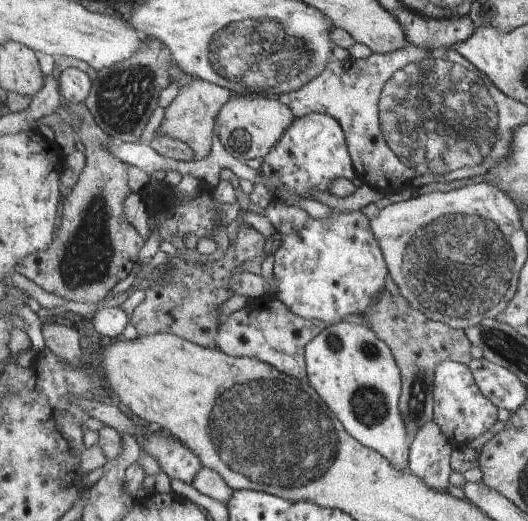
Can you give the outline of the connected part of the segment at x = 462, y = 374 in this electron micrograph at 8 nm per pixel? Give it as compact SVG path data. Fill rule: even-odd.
M444 361L437 368L436 384L436 421L448 435L454 448L463 448L484 432L488 432L498 420L498 407L480 390L472 369L460 362Z

